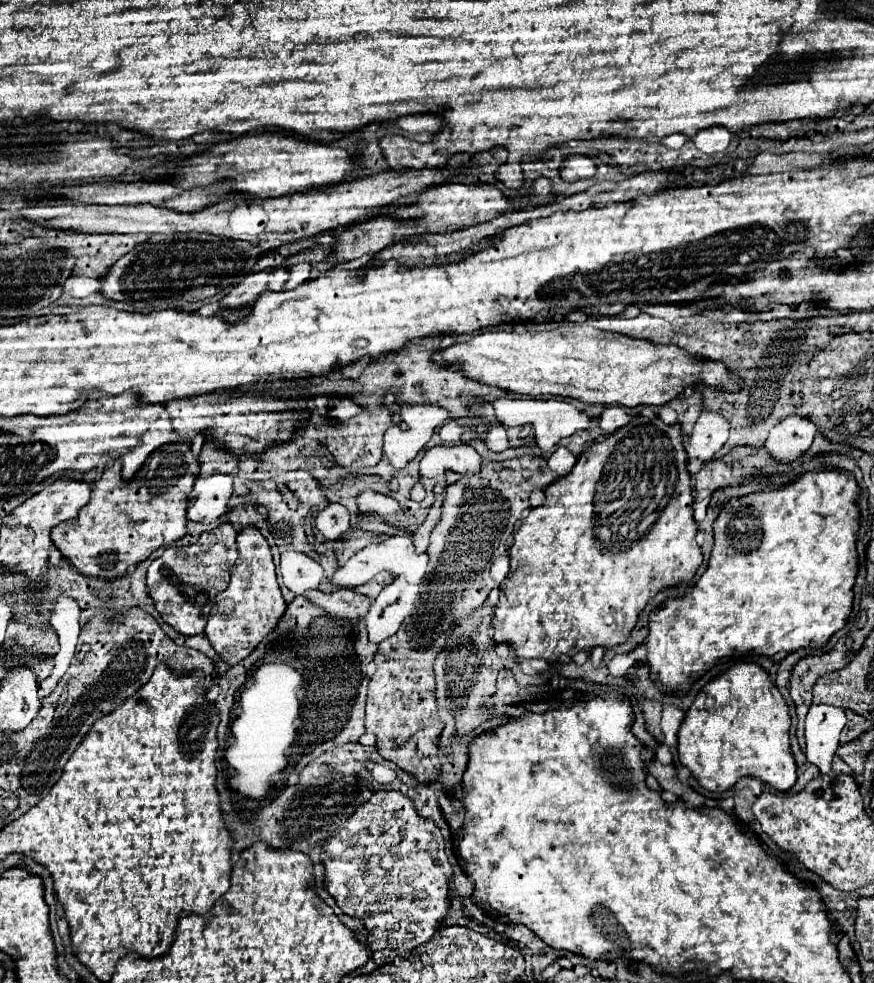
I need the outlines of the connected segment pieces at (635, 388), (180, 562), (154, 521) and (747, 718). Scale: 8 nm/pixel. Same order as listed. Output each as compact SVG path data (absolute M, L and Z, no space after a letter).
M588 324L582 326L562 326L556 330L544 332L482 332L472 336L466 342L452 344L444 350L438 350L432 360L440 366L458 368L466 378L496 386L502 390L510 390L516 394L524 394L530 398L536 396L562 396L574 398L586 404L620 404L620 406L662 406L682 394L688 386L704 384L716 390L738 392L744 382L734 376L724 364L710 362L700 356L692 356L676 344L654 344L650 340L638 340L624 334L612 334Z
M222 542L200 552L190 552L188 548L176 548L174 552L170 552L170 548L166 548L164 554L150 564L146 580L148 594L154 600L154 606L160 612L162 620L180 634L202 634L210 616L212 598L228 588L230 570L234 568L236 560L238 548L228 548Z
M168 444L156 450L146 466L140 468L134 480L124 482L120 476L120 462L116 460L110 468L104 470L102 478L94 482L90 502L78 512L74 520L62 522L52 528L52 542L60 550L60 554L84 576L92 578L116 578L126 574L130 566L144 562L156 548L170 546L176 540L186 536L186 510L188 510L188 494L192 492L194 480L198 478L198 460L190 452L188 444Z
M736 664L708 682L686 712L678 732L678 760L710 792L726 792L744 776L758 778L778 792L788 792L796 782L788 732L788 706L768 674L758 664Z

